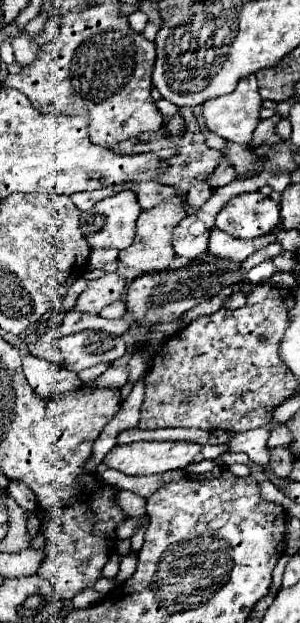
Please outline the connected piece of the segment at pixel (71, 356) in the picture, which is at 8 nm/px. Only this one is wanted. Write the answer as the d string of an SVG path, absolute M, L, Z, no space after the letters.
M87 329L77 335L59 337L59 351L63 355L63 369L83 371L97 363L115 363L127 353L125 343L111 333Z

